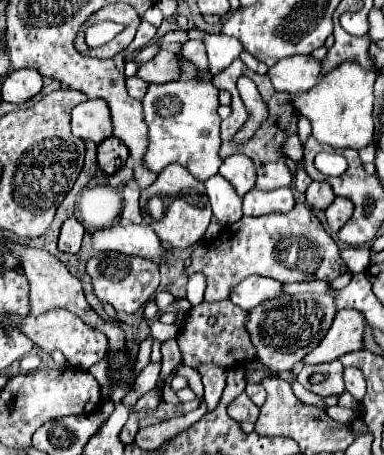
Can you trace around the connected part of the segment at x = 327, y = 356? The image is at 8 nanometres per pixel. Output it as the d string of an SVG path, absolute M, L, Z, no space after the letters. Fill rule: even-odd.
M353 309L339 311L329 333L319 343L319 347L315 347L303 359L303 365L319 365L319 363L335 361L347 353L359 351L363 347L363 327L365 327L365 319L361 317L361 313Z

